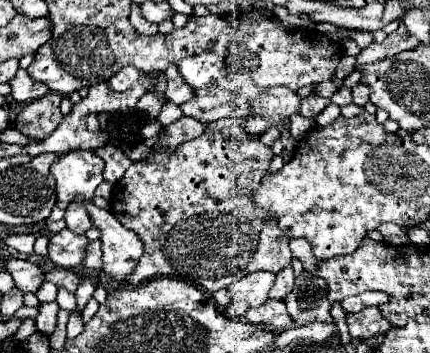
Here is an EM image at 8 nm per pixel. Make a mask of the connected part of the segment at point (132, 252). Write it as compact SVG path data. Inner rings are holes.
M76 201L88 209L94 227L98 227L102 233L100 241L104 251L104 273L114 281L124 283L142 257L142 239L138 239L134 231L122 227L122 223L118 223L118 219L108 209L98 209L92 205L92 201Z

